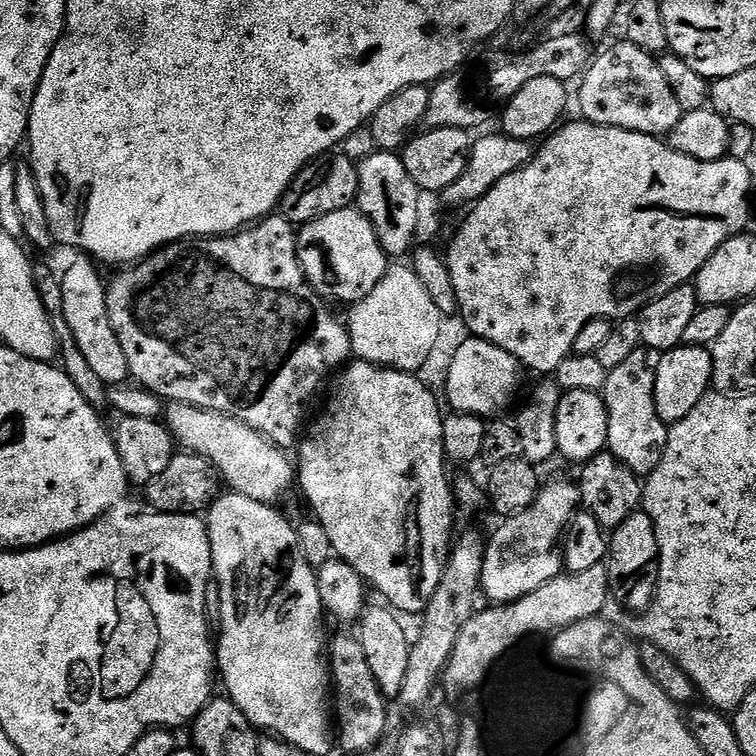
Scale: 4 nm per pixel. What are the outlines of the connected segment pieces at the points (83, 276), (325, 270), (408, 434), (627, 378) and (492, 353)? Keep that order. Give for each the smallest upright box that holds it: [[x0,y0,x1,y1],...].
[[60,254,130,385],[296,207,390,306],[298,358,454,613],[602,351,669,478],[444,337,523,418]]

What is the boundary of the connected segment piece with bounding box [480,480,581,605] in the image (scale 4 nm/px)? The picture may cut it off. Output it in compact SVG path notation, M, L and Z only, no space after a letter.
M552 480L541 487L529 508L500 522L496 533L486 540L480 583L483 595L487 599L489 596L493 605L514 602L561 575L558 545L580 507L580 490L573 481L571 484L568 480Z

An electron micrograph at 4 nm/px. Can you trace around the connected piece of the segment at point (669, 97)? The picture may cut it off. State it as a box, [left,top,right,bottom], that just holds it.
[579,42,685,138]

